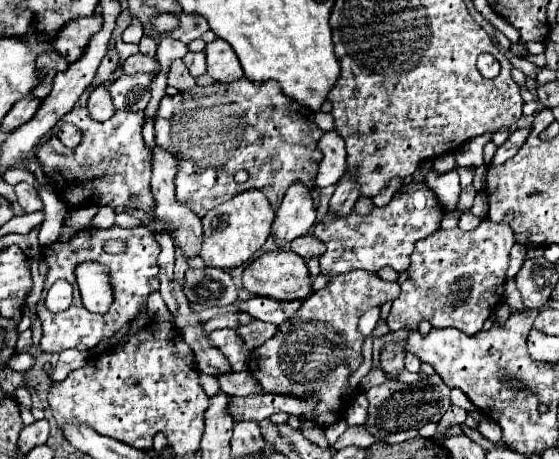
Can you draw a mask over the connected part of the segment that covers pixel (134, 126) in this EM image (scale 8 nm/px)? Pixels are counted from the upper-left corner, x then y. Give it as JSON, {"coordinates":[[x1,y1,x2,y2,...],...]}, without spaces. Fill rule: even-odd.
{"coordinates":[[88,88,74,110,64,116,60,124,72,122,82,130,82,144,66,148,58,136,52,136,36,150,38,160,44,166,44,174,56,188,76,188,76,208,80,206,112,206,112,208,136,208,142,212,154,210,154,196,150,190,150,150,142,140,144,112,120,110,106,122,92,120,88,112,88,96,94,88],[98,198,98,200,94,200]]}

